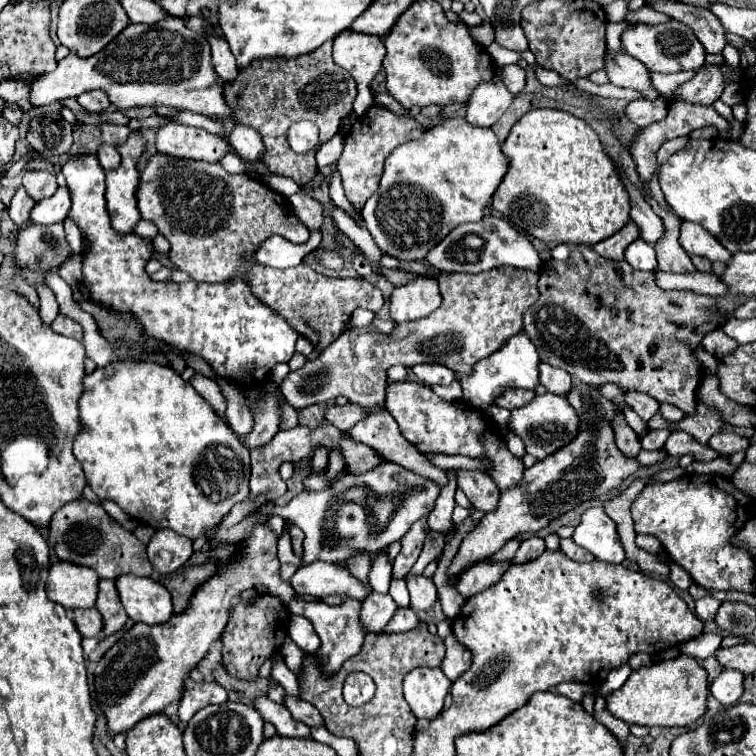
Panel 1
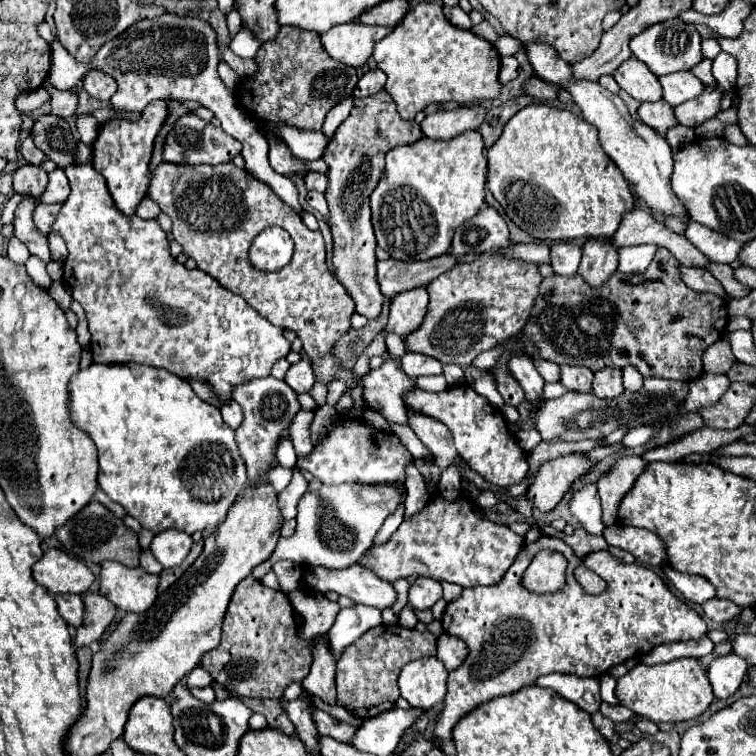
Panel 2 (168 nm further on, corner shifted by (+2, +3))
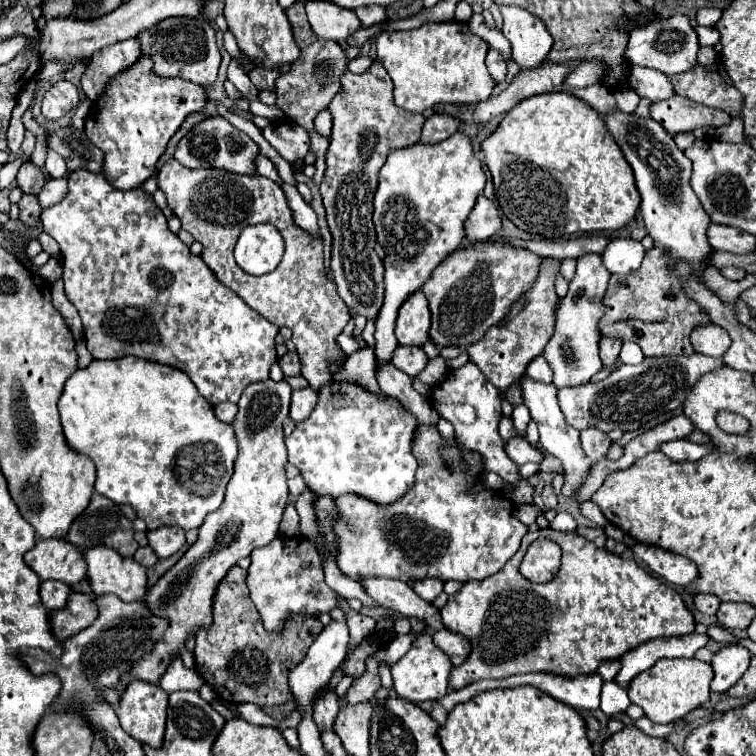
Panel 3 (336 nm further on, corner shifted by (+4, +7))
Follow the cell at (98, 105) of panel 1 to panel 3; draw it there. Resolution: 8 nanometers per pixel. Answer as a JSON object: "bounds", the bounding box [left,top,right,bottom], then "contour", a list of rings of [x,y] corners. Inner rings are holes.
{"bounds":[81,39,141,101],"contour":[[[127,39],[127,41],[119,41],[115,45],[103,47],[89,59],[87,69],[81,77],[81,89],[85,91],[85,95],[89,99],[95,101],[103,93],[107,81],[117,71],[133,65],[135,59],[139,59],[139,57],[141,57],[139,39]]]}

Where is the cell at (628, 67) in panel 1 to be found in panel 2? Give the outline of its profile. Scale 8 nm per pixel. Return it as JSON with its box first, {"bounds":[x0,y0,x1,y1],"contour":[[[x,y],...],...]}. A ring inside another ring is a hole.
{"bounds":[613,57,663,103],"contour":[[[629,57],[627,61],[623,61],[617,67],[617,71],[613,73],[613,77],[617,79],[617,83],[623,91],[627,91],[633,99],[637,99],[641,103],[657,101],[663,95],[657,75],[653,75],[647,69],[647,65],[641,63],[637,57]]]}

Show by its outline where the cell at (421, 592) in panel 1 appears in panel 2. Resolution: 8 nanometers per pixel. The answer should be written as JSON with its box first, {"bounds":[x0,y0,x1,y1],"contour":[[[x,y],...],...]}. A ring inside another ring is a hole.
{"bounds":[409,577,441,609],"contour":[[[417,577],[409,589],[409,605],[413,609],[431,609],[441,599],[441,583],[427,577]]]}

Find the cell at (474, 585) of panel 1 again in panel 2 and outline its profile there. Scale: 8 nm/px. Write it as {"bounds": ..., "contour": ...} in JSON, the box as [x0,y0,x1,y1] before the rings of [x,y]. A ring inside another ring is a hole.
{"bounds":[365,497,523,587],"contour":[[[435,497],[415,517],[403,521],[385,545],[371,549],[365,555],[365,565],[385,581],[421,575],[461,587],[495,585],[513,565],[521,547],[523,537],[515,535],[509,527],[481,519],[469,499],[459,497],[457,503],[445,503],[441,497]]]}

